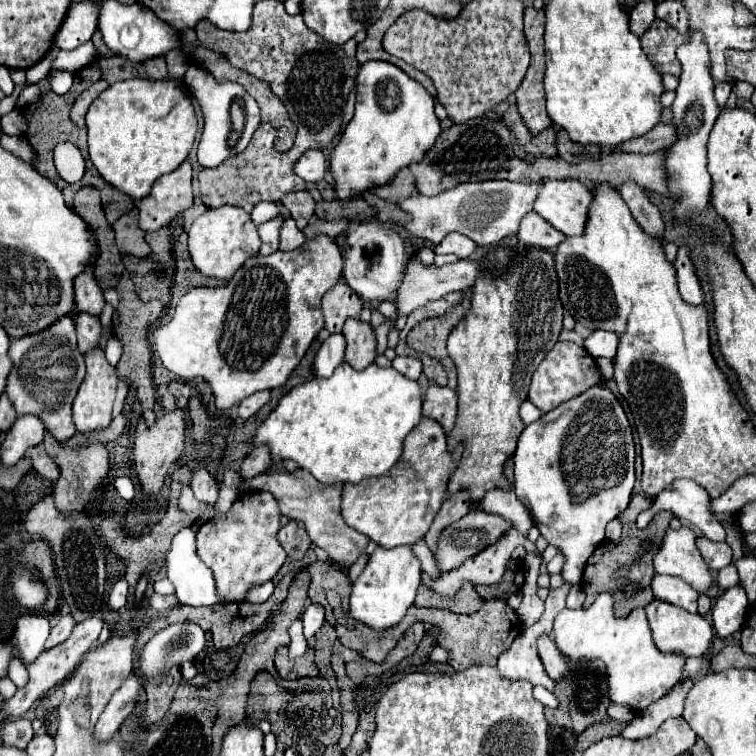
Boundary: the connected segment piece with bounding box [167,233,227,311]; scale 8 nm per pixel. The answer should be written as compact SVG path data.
M181 233L175 245L175 285L173 285L173 295L171 295L171 303L167 311L173 311L177 299L193 287L223 287L225 283L227 283L225 279L209 279L193 267L189 251L187 251L187 235Z

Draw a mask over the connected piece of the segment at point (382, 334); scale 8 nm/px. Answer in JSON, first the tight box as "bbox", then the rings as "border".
{"bbox":[375,319,395,353],"border":[[[387,319],[383,325],[379,325],[375,329],[375,337],[377,337],[377,353],[383,353],[387,349],[387,333],[391,329],[391,325],[395,323],[395,319]]]}

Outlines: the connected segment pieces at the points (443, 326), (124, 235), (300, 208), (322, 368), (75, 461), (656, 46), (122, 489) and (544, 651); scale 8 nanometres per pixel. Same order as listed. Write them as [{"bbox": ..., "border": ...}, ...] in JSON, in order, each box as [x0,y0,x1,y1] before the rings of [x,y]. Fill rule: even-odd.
[{"bbox":[407,293,471,389],"border":[[[465,293],[461,305],[451,307],[443,317],[423,319],[407,335],[407,345],[413,351],[425,351],[429,357],[443,363],[447,377],[449,377],[447,385],[451,389],[457,389],[457,369],[455,369],[455,363],[451,361],[451,357],[447,353],[447,337],[455,329],[455,325],[469,313],[469,307],[471,307],[469,301],[471,301],[469,293]]]},{"bbox":[113,209,151,257],"border":[[[131,209],[123,217],[113,223],[115,231],[115,243],[123,255],[133,255],[133,257],[147,257],[151,253],[151,247],[145,241],[145,231],[137,225],[137,209]]]},{"bbox":[281,191,315,229],"border":[[[301,191],[301,193],[291,193],[291,195],[285,195],[283,201],[281,201],[289,213],[295,217],[295,223],[299,229],[303,229],[307,225],[307,221],[311,219],[311,215],[315,213],[315,201],[313,197],[307,193],[307,191]]]},{"bbox":[315,333,345,377],"border":[[[341,333],[337,335],[329,335],[323,343],[321,343],[321,349],[317,351],[317,357],[315,357],[315,375],[317,377],[329,377],[335,367],[343,361],[343,353],[345,353],[345,339]]]},{"bbox":[45,433,109,513],"border":[[[45,433],[45,451],[47,455],[57,463],[61,475],[57,483],[53,485],[53,497],[55,497],[55,507],[61,513],[73,513],[73,511],[83,511],[87,503],[93,499],[95,489],[107,479],[109,475],[109,453],[101,443],[81,447],[81,449],[67,449],[61,443],[57,443],[49,433]]]},{"bbox":[639,17,681,77],"border":[[[657,17],[651,23],[651,27],[639,37],[641,49],[653,61],[653,65],[657,67],[657,71],[661,75],[665,75],[665,73],[671,73],[677,77],[681,75],[681,63],[675,55],[675,51],[679,47],[679,43],[675,43],[677,37],[679,37],[679,33]]]},{"bbox":[114,477,135,501],"border":[[[118,477],[114,481],[118,494],[125,500],[131,501],[135,496],[135,486],[129,477]]]},{"bbox":[537,635,569,681],"border":[[[543,635],[543,637],[537,641],[537,645],[539,645],[539,657],[541,657],[543,665],[545,665],[547,675],[549,675],[553,681],[563,681],[563,679],[567,677],[567,673],[569,673],[569,665],[567,665],[567,661],[565,661],[565,657],[557,651],[555,643],[553,643],[549,637]]]}]

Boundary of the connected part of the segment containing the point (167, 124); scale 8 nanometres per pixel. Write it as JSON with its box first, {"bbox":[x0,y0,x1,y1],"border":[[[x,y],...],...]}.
{"bbox":[87,79,197,201],"border":[[[173,79],[117,81],[87,111],[87,143],[93,165],[107,183],[133,197],[133,201],[147,197],[161,175],[175,171],[187,159],[195,133],[197,121],[191,99]]]}

